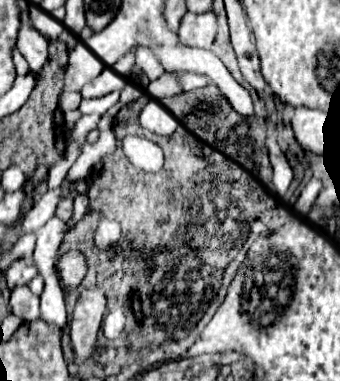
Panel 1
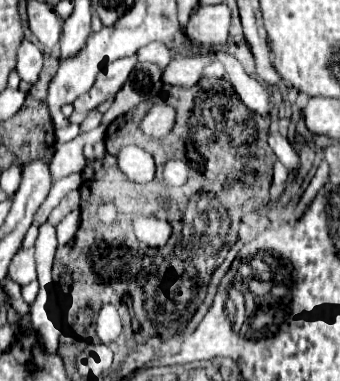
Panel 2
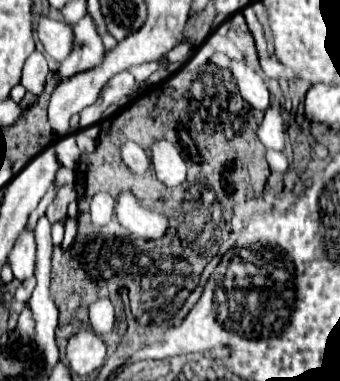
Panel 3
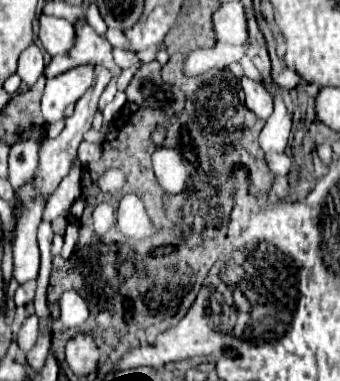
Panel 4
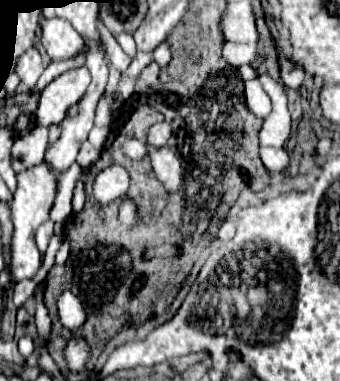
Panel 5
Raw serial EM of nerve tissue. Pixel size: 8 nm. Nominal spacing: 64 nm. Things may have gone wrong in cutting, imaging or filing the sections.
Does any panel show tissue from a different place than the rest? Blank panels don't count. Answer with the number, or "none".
none

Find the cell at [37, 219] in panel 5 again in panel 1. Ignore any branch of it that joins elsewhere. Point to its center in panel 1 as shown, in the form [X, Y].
[22, 272]

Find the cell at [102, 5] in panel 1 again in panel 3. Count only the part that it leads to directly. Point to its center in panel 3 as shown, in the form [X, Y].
[123, 11]

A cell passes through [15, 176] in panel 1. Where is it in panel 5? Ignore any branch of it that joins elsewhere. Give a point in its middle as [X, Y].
[27, 153]

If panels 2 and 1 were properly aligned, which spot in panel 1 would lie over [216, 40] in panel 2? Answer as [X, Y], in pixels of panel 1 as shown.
[209, 48]

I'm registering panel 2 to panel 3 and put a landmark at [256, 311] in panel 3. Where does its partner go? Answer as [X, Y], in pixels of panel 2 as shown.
[258, 315]

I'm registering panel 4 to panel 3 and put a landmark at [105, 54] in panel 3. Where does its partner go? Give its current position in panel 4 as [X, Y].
[99, 43]

